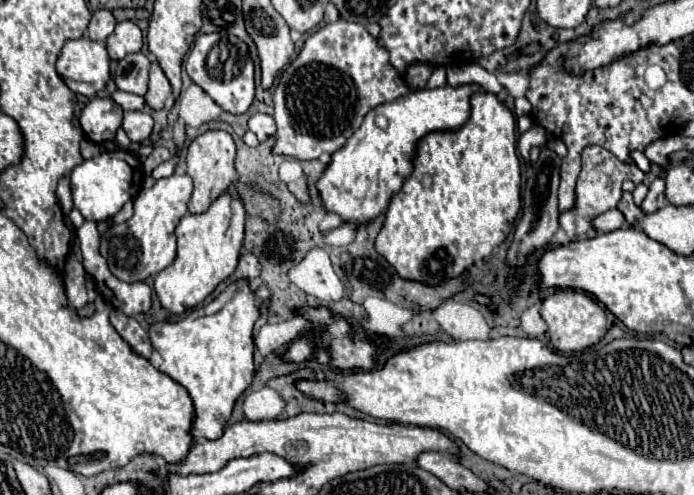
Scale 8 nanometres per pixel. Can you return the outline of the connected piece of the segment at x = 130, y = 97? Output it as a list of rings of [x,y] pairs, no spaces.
[[[114,91],[112,95],[112,101],[118,103],[124,111],[140,111],[146,103],[144,103],[144,97],[138,97],[134,93],[126,93],[126,91]]]

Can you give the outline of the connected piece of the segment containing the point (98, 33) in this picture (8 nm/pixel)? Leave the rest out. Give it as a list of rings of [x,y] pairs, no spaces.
[[[108,9],[94,11],[92,21],[88,25],[88,39],[104,43],[106,37],[114,31],[114,27],[116,27],[116,21],[114,21],[114,17],[112,17],[112,13]]]

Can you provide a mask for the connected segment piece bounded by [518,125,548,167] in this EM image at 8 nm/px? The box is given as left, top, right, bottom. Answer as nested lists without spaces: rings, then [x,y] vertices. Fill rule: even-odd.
[[[534,125],[534,127],[528,129],[524,135],[520,135],[520,139],[518,139],[518,151],[520,151],[520,155],[524,157],[526,167],[530,167],[530,159],[526,157],[526,155],[530,153],[530,149],[536,147],[536,145],[544,145],[546,139],[548,139],[548,133],[546,133],[540,125]]]

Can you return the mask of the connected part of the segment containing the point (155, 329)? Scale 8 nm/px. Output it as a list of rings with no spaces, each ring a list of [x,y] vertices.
[[[246,279],[228,285],[212,303],[194,309],[176,323],[156,323],[150,327],[152,347],[164,357],[160,371],[178,381],[194,403],[190,435],[194,439],[220,439],[232,415],[236,399],[246,391],[254,377],[252,327],[258,319],[254,291]]]

